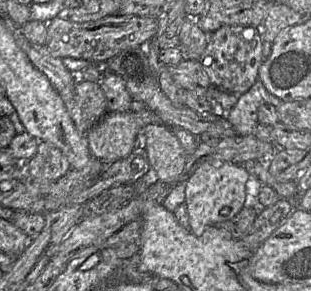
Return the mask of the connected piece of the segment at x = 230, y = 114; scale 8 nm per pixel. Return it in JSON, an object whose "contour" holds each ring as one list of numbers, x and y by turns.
{"contour":[[258,80,247,92,239,95,236,105,223,115,232,124,236,135,254,135,258,122,258,108,262,104,280,106,284,101,271,94]]}

